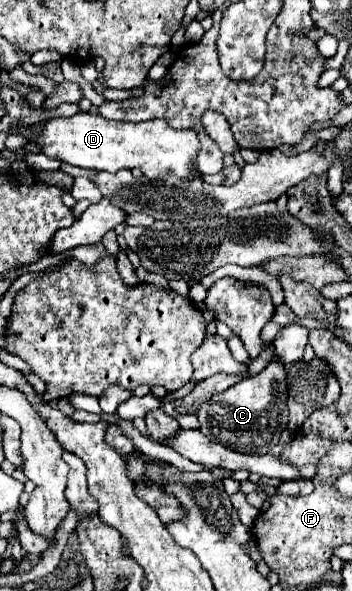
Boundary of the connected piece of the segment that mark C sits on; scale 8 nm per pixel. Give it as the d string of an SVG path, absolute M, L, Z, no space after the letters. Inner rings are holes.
M269 363L261 373L241 379L223 393L215 393L207 403L201 405L197 413L201 421L201 433L237 453L269 453L271 447L279 443L279 437L287 427L289 411L285 375L287 371L279 363Z

